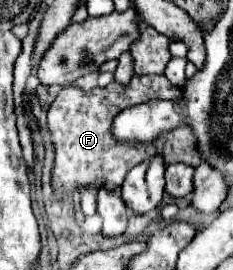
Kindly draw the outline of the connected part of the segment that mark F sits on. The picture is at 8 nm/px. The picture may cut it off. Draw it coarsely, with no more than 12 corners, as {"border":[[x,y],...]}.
{"border":[[133,75],[83,91],[65,87],[47,111],[55,195],[121,187],[151,157],[197,167],[191,129],[121,145],[111,121],[181,89]]}

